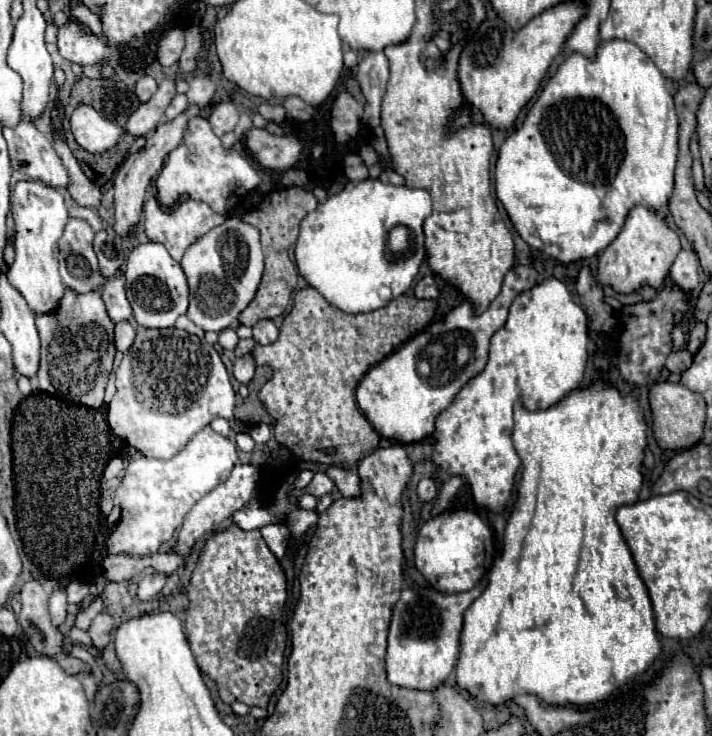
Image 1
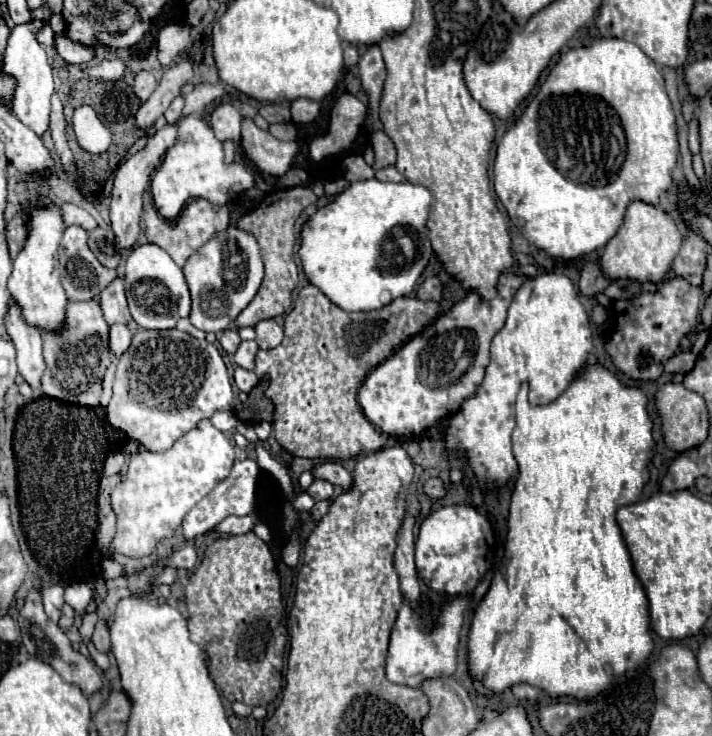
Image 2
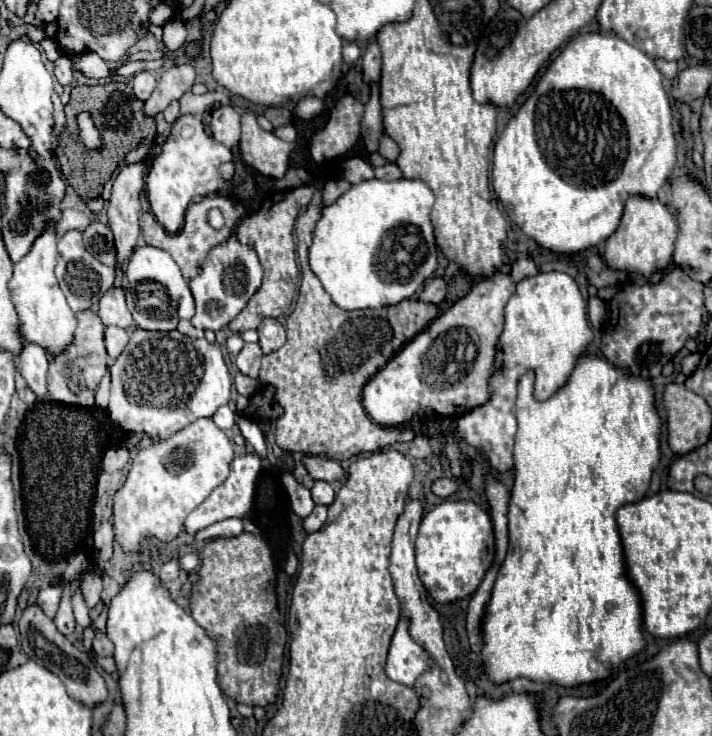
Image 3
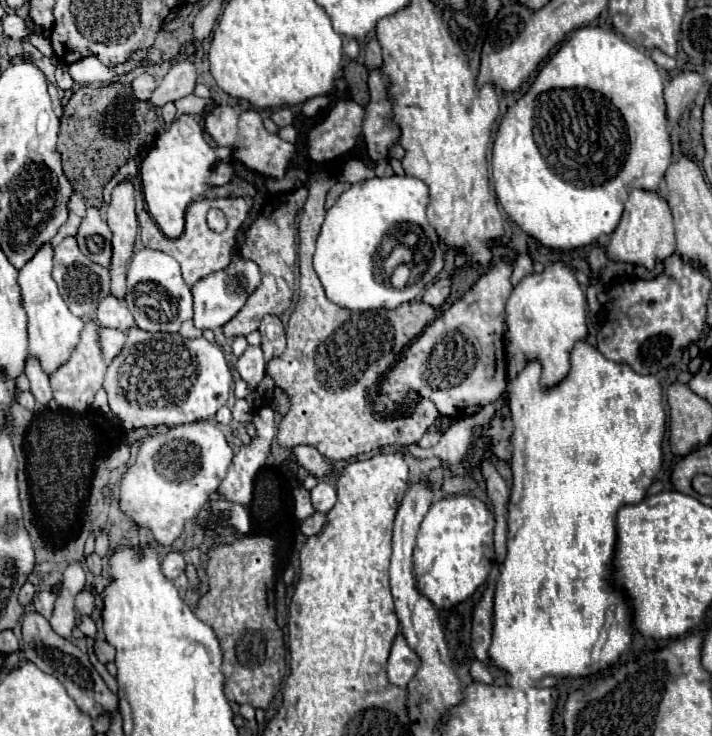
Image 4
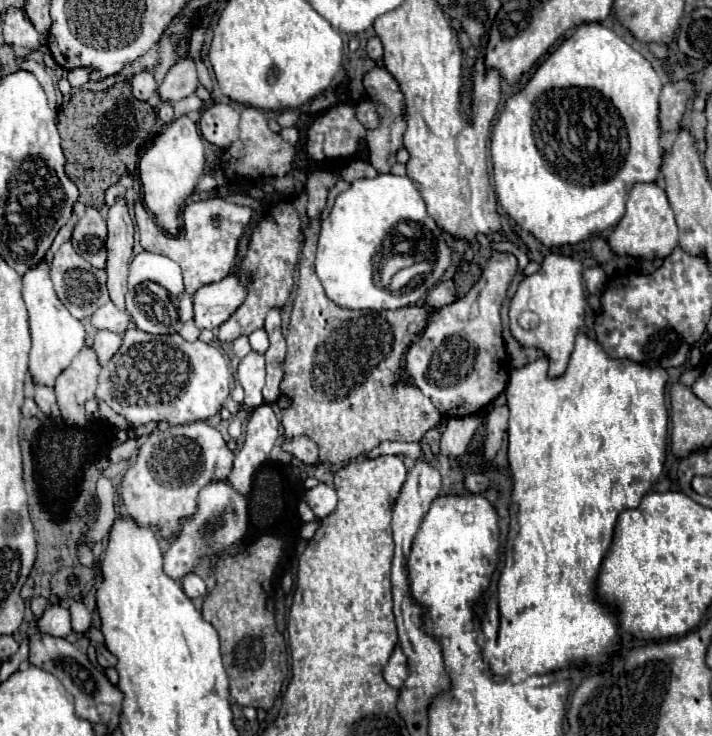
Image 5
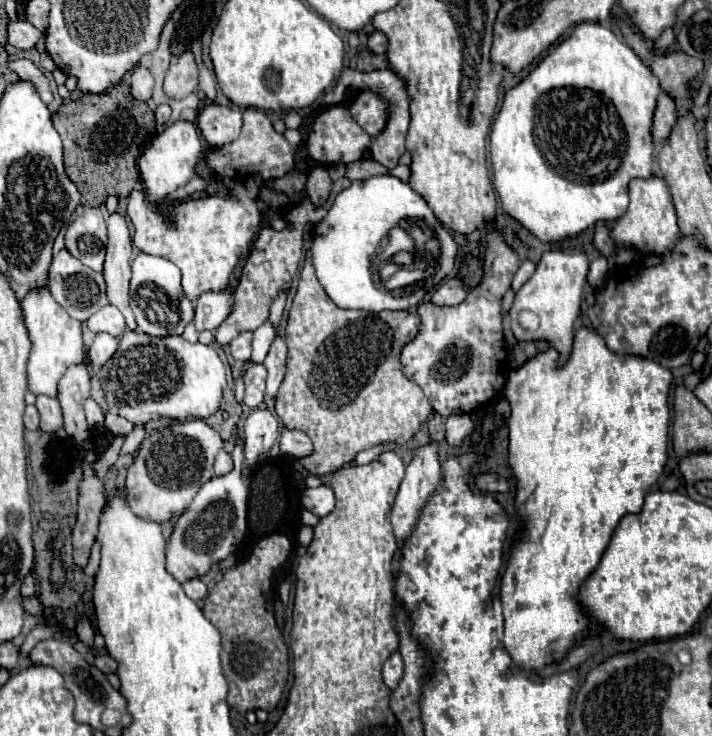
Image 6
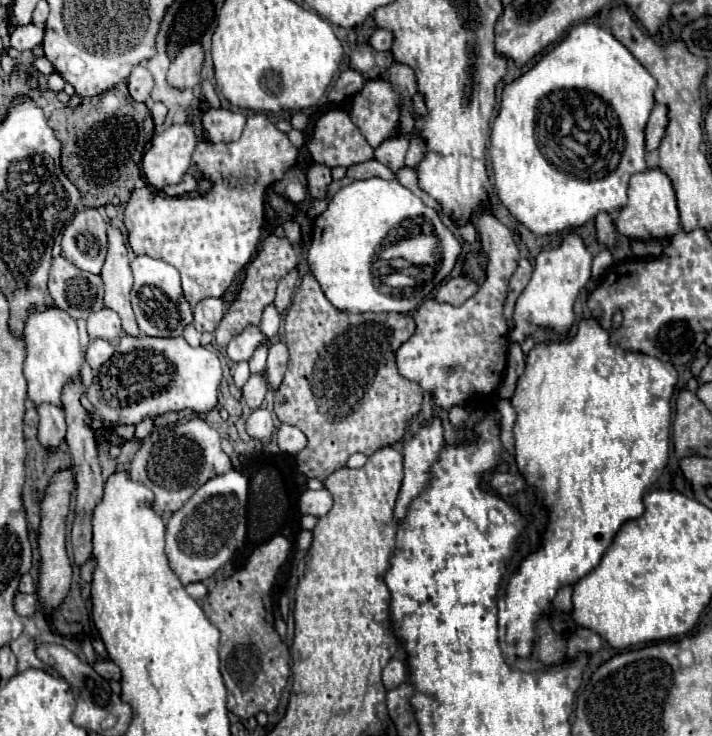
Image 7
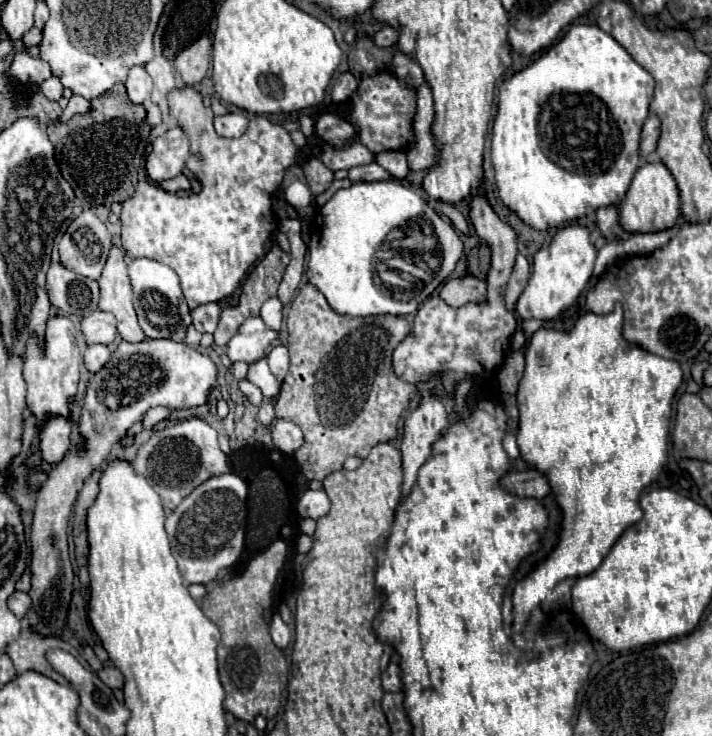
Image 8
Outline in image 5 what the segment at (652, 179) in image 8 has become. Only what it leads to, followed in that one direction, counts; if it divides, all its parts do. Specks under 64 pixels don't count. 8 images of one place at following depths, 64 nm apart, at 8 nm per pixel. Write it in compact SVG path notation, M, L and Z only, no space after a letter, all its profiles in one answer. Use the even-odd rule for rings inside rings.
M636 182L630 190L630 198L626 202L624 218L612 228L608 236L608 244L616 254L642 256L642 258L664 258L678 244L678 226L674 220L674 212L666 198L666 192L656 182Z

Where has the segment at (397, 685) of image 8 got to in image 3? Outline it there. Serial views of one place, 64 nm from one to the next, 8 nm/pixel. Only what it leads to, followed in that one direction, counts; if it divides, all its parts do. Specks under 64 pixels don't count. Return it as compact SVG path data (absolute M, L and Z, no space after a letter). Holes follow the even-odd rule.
M400 618L398 628L394 632L388 662L386 662L386 676L398 684L412 686L416 678L432 664L430 656L418 646L408 634L408 622Z

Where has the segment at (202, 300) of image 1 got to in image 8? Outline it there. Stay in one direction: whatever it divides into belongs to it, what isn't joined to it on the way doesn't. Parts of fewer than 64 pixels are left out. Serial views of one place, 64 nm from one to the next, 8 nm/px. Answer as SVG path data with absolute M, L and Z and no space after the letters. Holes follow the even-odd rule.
M204 304L192 310L192 324L198 332L214 332L220 318L220 306L218 304Z

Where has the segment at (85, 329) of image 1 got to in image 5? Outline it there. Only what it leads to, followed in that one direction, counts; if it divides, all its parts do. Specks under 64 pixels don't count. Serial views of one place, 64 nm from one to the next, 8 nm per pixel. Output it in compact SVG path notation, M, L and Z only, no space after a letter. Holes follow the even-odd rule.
M84 346L82 352L72 360L72 364L58 376L54 392L58 398L58 406L62 418L68 424L76 424L82 428L86 424L84 402L94 398L96 378L100 374L100 364L92 348Z

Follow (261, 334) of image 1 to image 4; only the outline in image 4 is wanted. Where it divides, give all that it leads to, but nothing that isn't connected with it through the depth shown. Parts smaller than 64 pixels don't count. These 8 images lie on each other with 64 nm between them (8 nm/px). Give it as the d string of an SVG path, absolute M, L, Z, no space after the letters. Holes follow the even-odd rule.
M264 316L260 324L260 334L262 334L262 352L264 352L266 362L284 354L286 336L284 336L284 326L278 316Z

